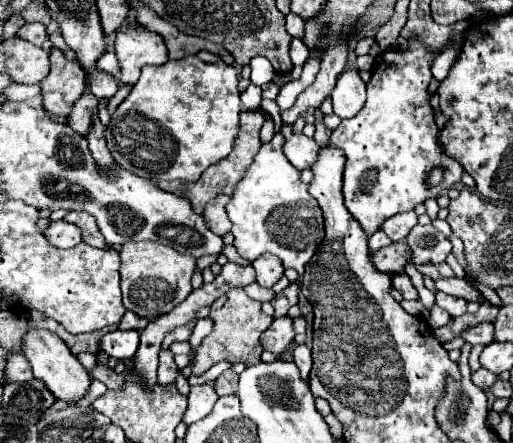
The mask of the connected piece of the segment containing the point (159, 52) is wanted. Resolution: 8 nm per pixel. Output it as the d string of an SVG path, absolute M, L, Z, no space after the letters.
M129 22L115 36L115 54L121 64L121 82L125 84L137 82L145 64L163 64L169 60L161 34L143 24L137 28Z

